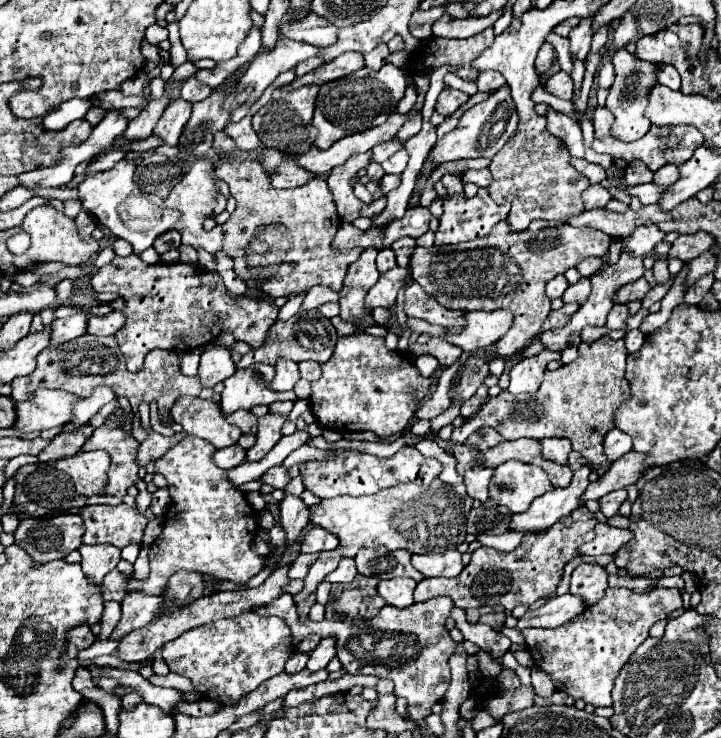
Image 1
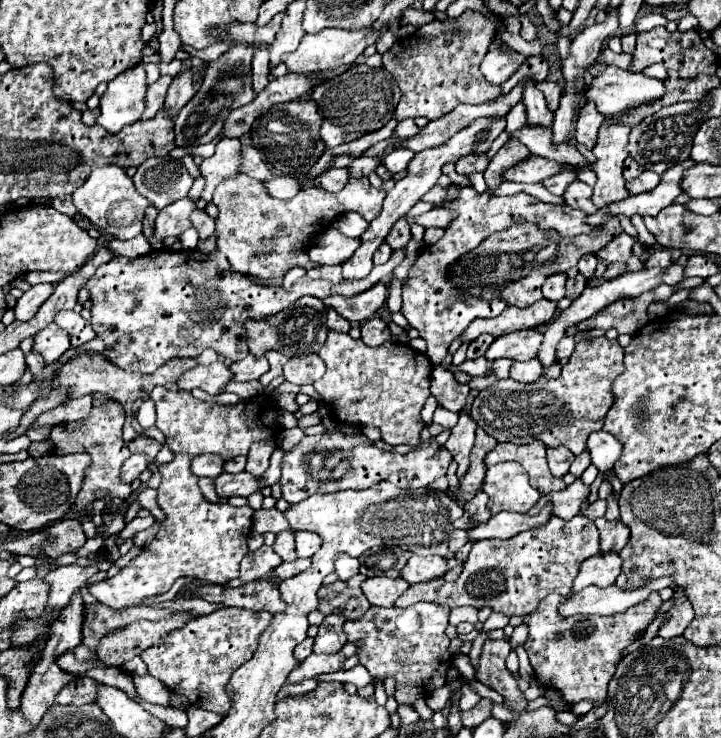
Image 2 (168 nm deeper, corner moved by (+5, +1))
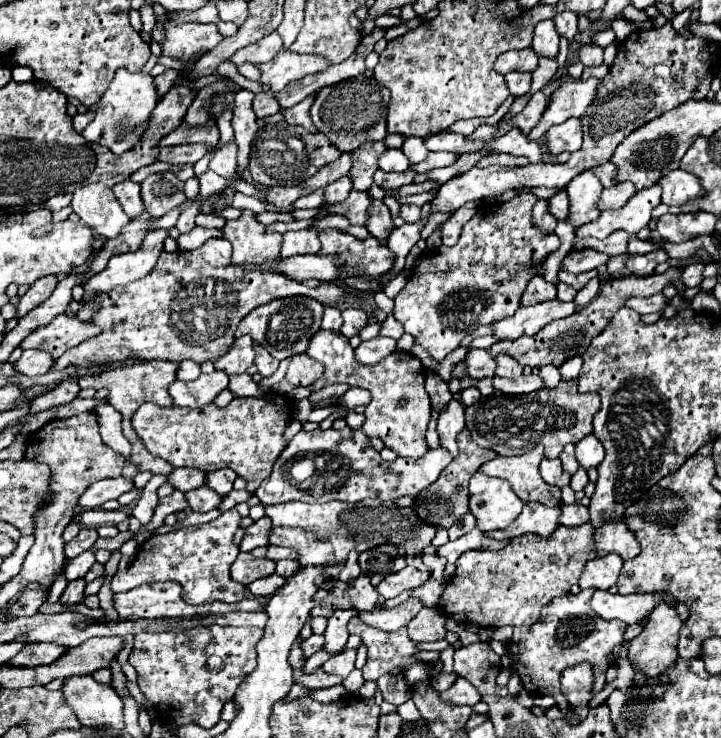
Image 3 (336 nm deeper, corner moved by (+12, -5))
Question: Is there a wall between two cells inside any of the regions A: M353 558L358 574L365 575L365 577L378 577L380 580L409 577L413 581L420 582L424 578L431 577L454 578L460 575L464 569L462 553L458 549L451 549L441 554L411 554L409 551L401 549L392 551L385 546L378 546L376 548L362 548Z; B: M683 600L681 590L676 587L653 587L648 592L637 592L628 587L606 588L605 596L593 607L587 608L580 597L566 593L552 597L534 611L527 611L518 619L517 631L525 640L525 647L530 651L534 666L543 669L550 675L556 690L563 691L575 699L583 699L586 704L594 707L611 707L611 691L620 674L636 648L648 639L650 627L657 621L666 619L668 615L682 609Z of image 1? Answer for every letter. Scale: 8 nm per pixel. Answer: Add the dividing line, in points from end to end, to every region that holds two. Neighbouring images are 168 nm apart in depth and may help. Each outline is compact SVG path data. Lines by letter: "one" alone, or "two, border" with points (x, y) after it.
A: two, border (411, 554), (411, 564), (424, 577)
B: two, border (586, 607), (578, 615), (554, 628), (528, 627), (521, 632)

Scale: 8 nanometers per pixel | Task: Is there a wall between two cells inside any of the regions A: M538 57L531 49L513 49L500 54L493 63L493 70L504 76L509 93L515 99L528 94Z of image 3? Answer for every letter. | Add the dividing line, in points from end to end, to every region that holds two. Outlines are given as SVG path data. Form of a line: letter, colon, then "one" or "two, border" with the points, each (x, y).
A: two, border (532, 71), (512, 71), (504, 76)

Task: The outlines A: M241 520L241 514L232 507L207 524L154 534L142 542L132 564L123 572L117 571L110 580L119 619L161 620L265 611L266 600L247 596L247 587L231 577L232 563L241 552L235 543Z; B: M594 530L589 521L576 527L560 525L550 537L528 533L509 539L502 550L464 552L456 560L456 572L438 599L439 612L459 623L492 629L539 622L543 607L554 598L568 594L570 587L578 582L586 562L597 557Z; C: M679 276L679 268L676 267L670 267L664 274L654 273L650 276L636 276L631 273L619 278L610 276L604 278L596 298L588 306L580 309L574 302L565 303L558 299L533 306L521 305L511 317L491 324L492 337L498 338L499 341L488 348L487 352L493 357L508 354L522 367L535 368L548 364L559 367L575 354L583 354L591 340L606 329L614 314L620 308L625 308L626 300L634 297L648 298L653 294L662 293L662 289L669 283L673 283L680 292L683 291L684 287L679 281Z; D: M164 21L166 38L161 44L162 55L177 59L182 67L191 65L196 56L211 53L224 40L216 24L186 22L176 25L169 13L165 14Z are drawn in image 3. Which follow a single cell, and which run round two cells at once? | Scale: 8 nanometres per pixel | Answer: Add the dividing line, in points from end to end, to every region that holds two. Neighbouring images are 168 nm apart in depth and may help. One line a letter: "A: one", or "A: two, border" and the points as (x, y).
A: two, border (114, 594), (144, 583), (173, 580), (189, 603), (218, 599), (235, 602), (246, 596)
B: one
C: two, border (577, 308), (567, 316), (549, 321), (531, 335), (499, 341)
D: one

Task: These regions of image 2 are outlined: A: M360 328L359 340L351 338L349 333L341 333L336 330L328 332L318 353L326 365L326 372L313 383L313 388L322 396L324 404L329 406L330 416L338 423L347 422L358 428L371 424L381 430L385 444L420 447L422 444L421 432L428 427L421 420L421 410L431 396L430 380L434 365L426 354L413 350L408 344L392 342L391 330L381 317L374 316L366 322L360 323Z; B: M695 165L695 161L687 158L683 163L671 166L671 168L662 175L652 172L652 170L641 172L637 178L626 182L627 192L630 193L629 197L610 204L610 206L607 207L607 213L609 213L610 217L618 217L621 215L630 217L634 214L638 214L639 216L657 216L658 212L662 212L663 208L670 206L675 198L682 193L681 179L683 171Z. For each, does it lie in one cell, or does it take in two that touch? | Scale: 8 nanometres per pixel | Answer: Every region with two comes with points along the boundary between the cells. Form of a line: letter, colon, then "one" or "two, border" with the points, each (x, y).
A: two, border (360, 339), (371, 347), (391, 341)
B: two, border (661, 175), (658, 184), (650, 190), (630, 195)

